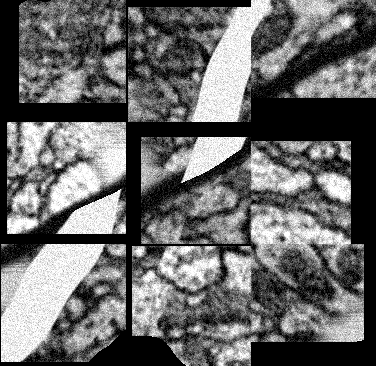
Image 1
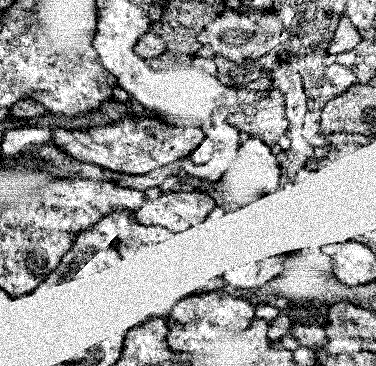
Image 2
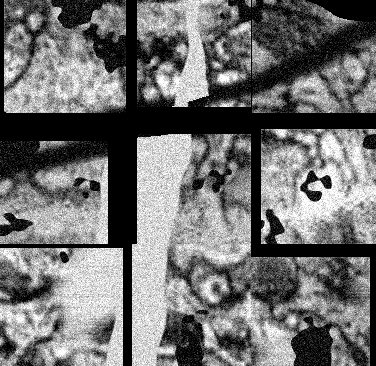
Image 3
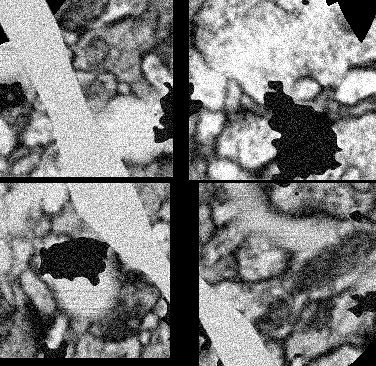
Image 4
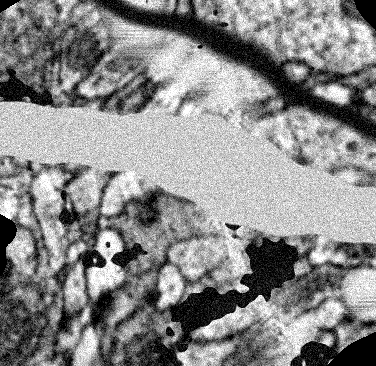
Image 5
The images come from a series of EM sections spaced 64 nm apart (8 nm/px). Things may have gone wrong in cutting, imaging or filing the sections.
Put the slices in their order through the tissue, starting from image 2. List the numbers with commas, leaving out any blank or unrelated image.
2, 1, 5, 4, 3

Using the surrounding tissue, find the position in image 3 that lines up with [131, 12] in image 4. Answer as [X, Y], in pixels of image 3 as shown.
[147, 6]

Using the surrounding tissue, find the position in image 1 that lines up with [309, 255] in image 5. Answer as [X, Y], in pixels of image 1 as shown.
[259, 252]

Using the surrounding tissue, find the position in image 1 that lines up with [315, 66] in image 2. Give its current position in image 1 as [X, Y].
[28, 81]

